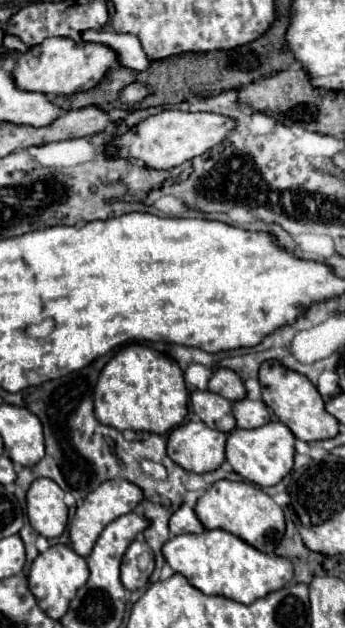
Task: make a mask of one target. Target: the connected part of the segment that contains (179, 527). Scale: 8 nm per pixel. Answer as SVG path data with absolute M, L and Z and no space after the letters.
M181 505L169 519L169 529L173 535L181 535L181 533L203 533L205 527L203 523L197 519L195 511L189 505Z

